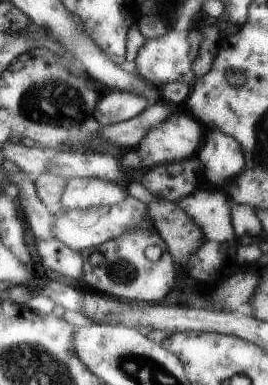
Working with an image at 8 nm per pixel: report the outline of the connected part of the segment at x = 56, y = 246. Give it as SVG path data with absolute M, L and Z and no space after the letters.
M54 237L50 241L42 241L38 238L37 247L38 253L41 259L44 259L48 269L79 280L84 275L86 260L82 252L68 247L62 239Z

